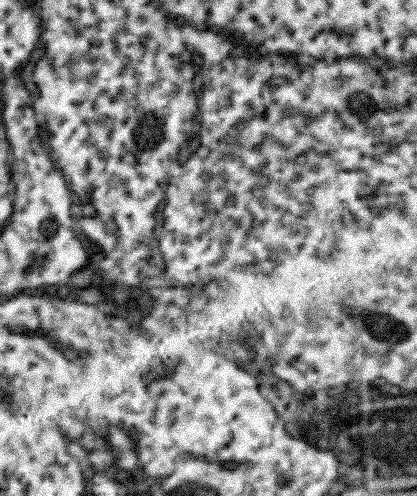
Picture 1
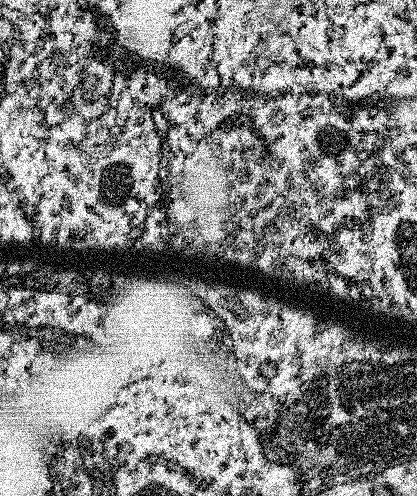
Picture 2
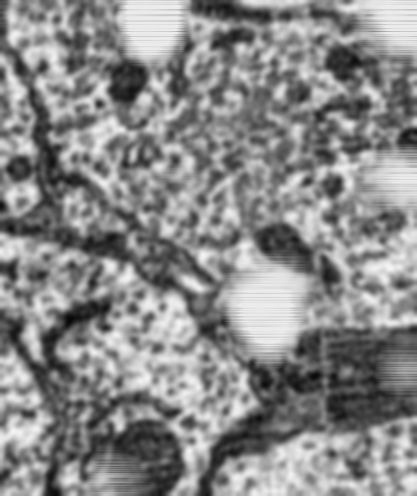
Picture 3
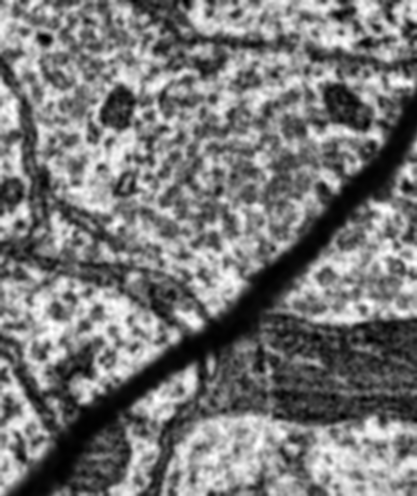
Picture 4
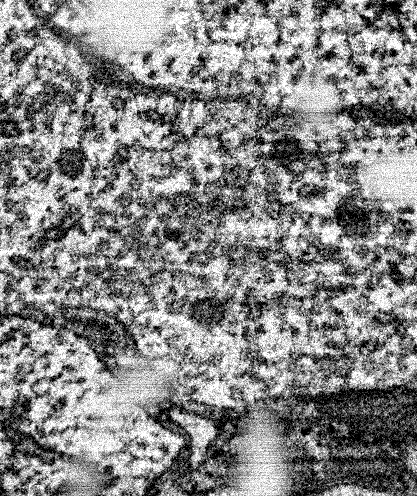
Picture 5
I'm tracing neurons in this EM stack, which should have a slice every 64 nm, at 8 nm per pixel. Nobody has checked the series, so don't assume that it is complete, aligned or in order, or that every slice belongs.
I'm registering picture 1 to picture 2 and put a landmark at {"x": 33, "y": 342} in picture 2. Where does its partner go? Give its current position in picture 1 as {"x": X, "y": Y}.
{"x": 54, "y": 344}

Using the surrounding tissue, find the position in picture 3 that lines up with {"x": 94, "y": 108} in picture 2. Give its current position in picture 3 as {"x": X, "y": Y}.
{"x": 107, "y": 4}

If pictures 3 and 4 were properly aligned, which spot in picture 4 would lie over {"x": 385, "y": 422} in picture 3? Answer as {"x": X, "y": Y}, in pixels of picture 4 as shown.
{"x": 338, "y": 423}

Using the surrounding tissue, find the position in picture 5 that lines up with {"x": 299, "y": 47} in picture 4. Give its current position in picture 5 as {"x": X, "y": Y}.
{"x": 252, "y": 95}

